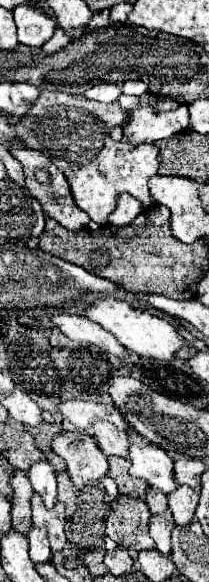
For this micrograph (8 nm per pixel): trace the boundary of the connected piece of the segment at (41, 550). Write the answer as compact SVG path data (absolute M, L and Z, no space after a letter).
M33 526L27 534L29 538L29 558L37 564L37 562L49 562L51 560L51 548L47 542L47 534L45 530L39 530L37 526Z

